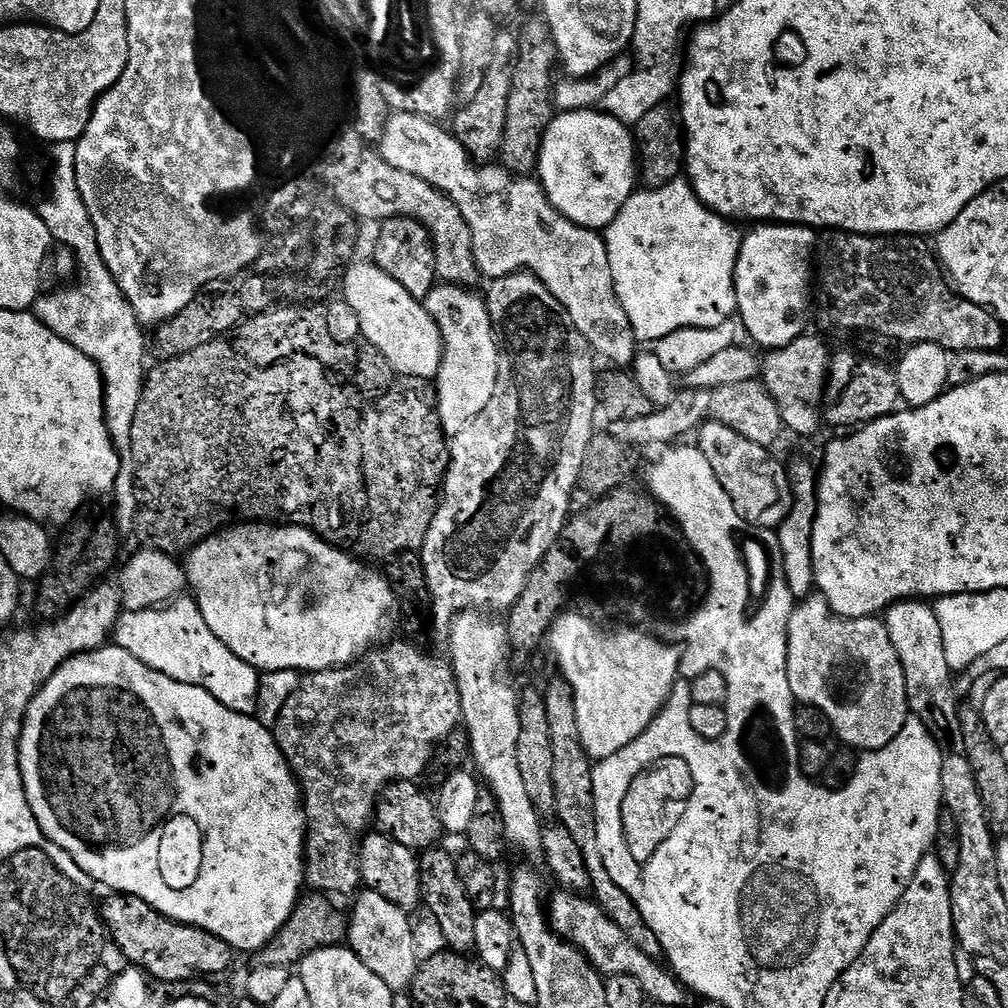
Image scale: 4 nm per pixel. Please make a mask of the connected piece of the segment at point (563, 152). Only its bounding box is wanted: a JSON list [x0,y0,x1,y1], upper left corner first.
[538,110,638,230]

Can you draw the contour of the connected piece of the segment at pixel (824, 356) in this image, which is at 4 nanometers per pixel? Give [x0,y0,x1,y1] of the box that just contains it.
[762,336,830,436]

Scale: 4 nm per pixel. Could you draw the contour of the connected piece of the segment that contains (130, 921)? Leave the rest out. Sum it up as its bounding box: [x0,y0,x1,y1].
[98,894,234,984]

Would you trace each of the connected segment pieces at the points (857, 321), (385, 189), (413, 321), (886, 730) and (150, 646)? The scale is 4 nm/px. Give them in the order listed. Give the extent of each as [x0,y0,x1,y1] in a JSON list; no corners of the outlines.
[[814,231,1005,354],[324,127,481,287],[342,262,444,380],[788,594,910,750],[115,598,261,715]]

